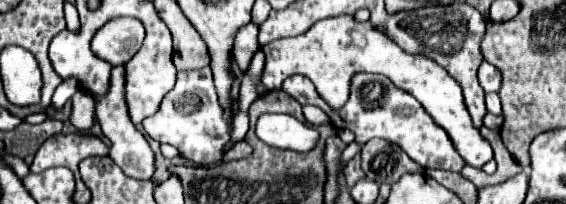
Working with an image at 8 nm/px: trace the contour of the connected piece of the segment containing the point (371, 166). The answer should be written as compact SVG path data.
M372 139L362 147L362 169L368 179L376 183L396 183L404 173L424 173L400 147Z

